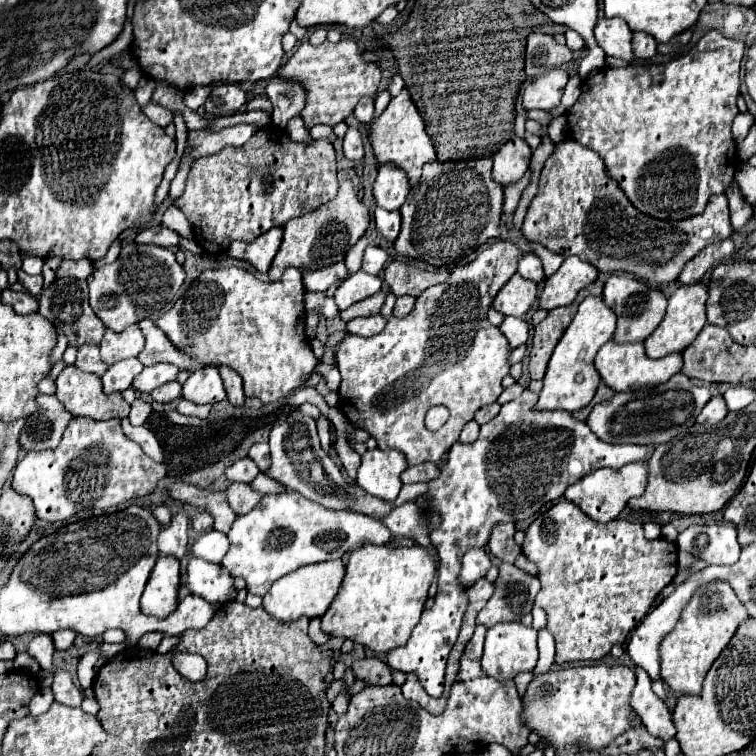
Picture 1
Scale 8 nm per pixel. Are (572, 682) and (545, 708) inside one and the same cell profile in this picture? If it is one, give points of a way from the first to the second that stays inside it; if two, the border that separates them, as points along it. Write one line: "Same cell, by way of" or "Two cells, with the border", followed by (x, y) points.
Same cell, by way of (564, 702)

